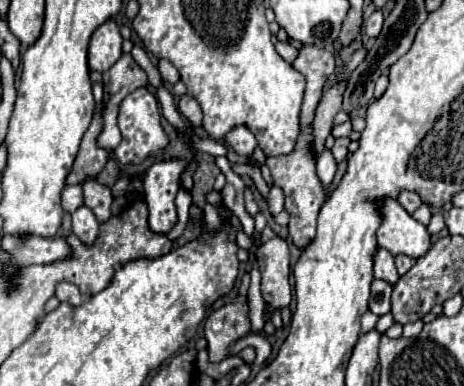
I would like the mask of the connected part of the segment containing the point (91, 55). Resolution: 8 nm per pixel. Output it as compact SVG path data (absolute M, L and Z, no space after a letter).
M114 19L102 23L90 39L88 47L88 65L94 71L104 73L110 69L122 55L122 35Z

